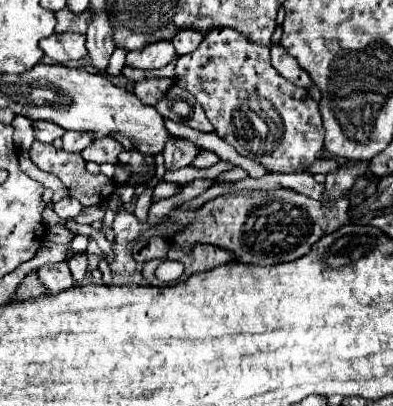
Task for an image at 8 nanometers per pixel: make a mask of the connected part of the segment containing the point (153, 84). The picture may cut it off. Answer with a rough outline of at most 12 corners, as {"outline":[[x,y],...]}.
{"outline":[[172,79],[136,81],[134,95],[144,105],[156,105]]}

